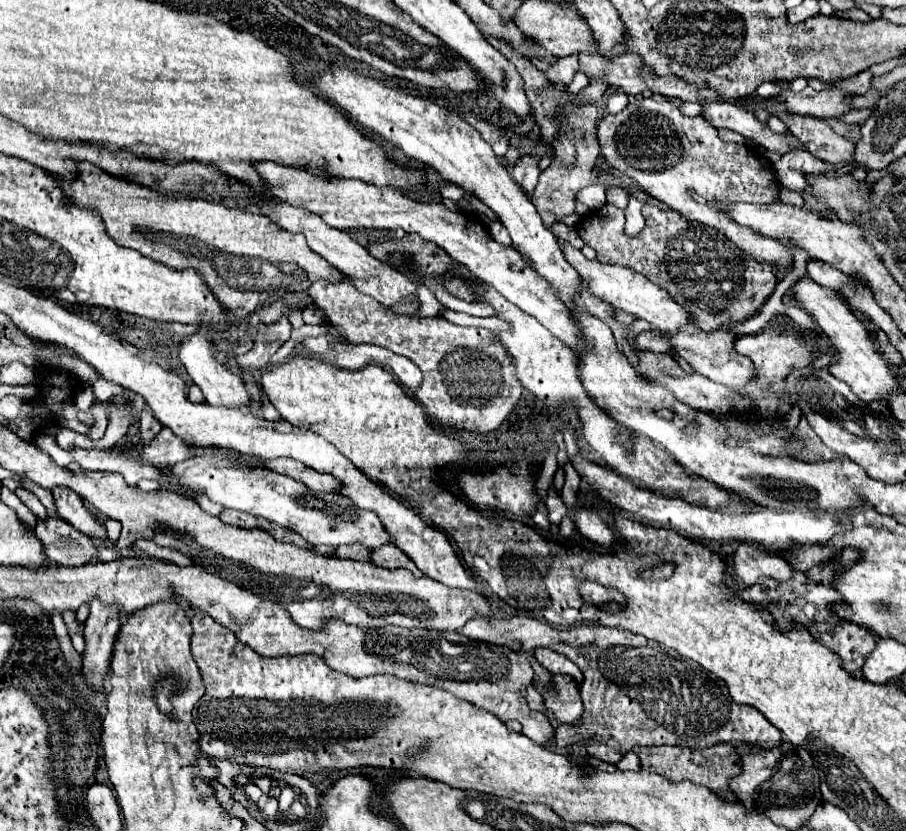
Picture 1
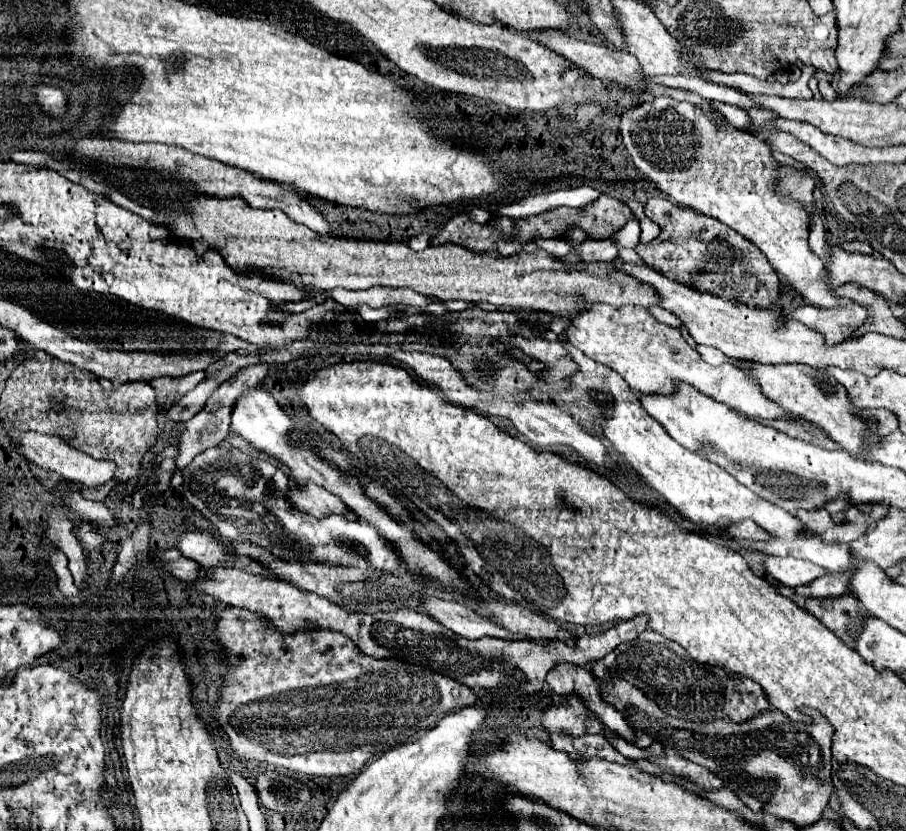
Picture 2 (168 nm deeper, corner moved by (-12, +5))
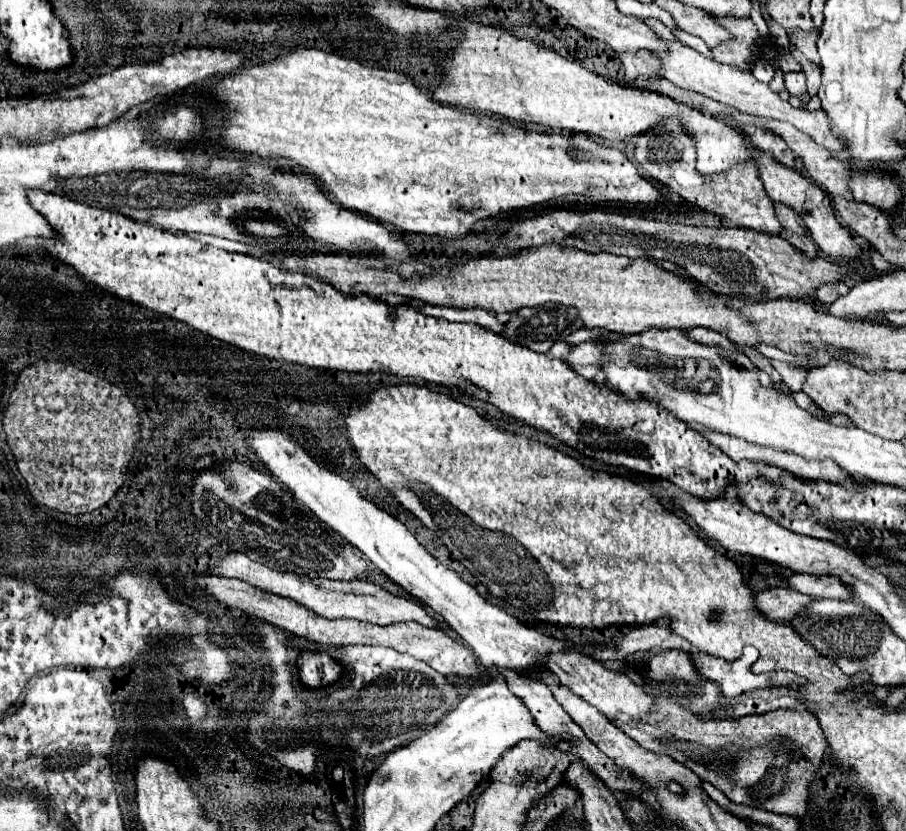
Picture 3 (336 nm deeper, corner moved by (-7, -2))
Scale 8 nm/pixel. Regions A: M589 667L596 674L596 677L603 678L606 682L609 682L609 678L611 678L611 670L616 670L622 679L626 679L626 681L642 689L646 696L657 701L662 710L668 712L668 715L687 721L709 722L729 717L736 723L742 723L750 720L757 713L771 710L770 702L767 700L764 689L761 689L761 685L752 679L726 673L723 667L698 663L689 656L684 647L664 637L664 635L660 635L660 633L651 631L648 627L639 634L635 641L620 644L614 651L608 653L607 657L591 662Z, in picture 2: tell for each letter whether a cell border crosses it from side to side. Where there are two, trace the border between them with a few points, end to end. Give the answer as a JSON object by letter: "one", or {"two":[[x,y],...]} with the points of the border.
{"A":"one"}

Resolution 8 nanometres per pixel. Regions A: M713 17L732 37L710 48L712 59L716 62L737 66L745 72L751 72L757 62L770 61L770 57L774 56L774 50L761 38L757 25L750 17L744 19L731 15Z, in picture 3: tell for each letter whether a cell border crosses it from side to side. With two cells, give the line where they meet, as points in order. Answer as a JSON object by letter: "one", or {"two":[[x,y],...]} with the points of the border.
{"A":"one"}

